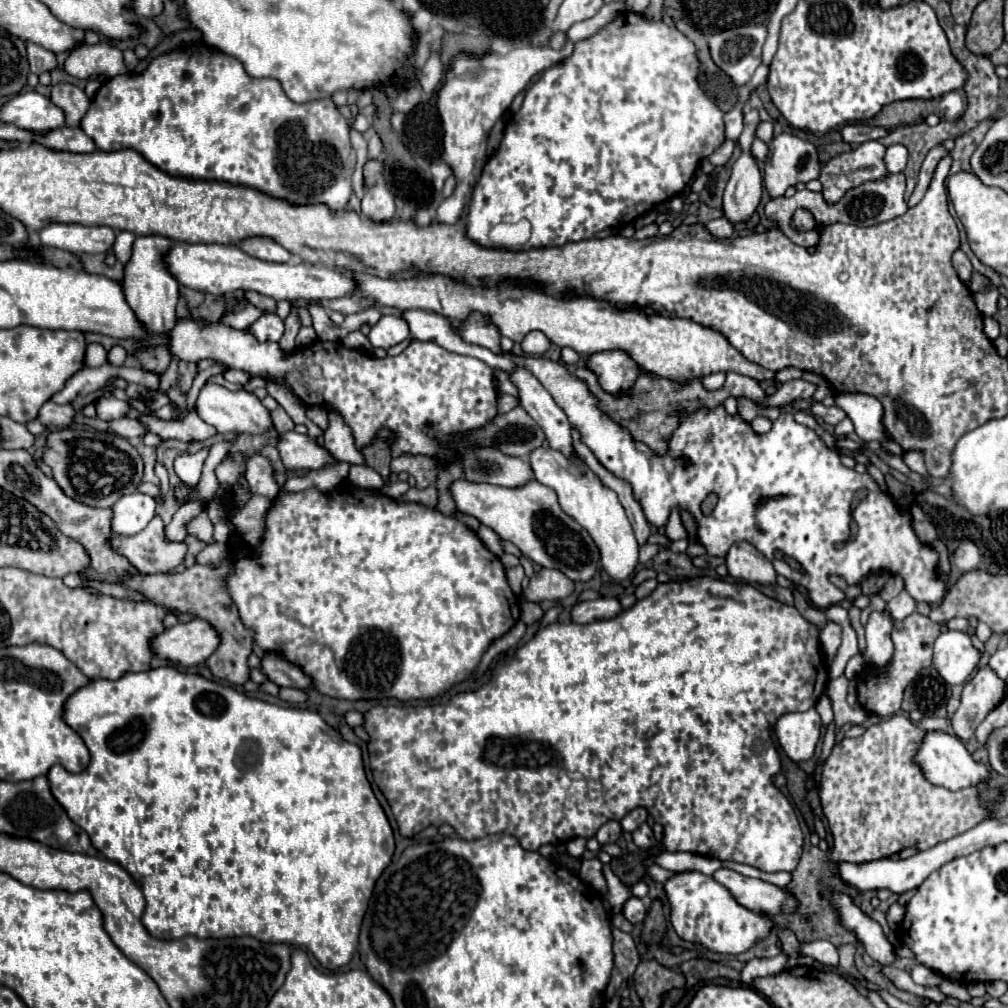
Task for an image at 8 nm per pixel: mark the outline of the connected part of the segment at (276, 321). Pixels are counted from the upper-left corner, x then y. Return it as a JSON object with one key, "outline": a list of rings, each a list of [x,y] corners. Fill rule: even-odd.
{"outline":[[[264,313],[248,331],[252,331],[258,341],[280,341],[284,335],[284,321],[276,313]]]}

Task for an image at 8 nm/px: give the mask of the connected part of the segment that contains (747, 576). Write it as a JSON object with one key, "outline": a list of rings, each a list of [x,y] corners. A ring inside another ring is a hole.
{"outline":[[[738,541],[730,547],[726,555],[728,575],[734,579],[742,579],[746,583],[768,585],[776,581],[776,571],[772,563],[748,541]]]}

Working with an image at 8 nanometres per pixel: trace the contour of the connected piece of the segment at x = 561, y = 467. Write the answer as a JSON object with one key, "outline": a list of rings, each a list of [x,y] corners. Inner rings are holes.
{"outline":[[[542,445],[540,449],[534,449],[528,459],[534,469],[536,481],[554,489],[562,511],[568,517],[572,517],[574,521],[578,521],[590,533],[590,537],[594,539],[594,543],[600,549],[604,571],[618,581],[630,577],[638,563],[638,541],[634,537],[630,521],[628,521],[624,507],[620,505],[616,493],[612,493],[612,489],[602,485],[602,481],[592,473],[592,469],[588,469],[588,465],[584,465],[580,461],[580,457],[576,453],[564,455],[562,451]]]}

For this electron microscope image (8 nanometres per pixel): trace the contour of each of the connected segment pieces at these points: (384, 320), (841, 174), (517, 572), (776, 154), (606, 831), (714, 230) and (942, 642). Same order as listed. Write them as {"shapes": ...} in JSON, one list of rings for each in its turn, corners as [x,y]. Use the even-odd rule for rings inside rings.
{"shapes":[[[[382,315],[380,321],[370,329],[370,335],[368,335],[370,343],[382,349],[390,349],[408,337],[410,337],[408,325],[398,315]]],[[[866,141],[858,149],[834,157],[828,163],[826,173],[828,173],[828,179],[832,179],[832,187],[836,187],[836,193],[844,195],[848,189],[858,187],[858,185],[862,185],[866,181],[882,181],[882,179],[886,179],[888,171],[884,167],[884,153],[886,153],[886,147],[880,141]]],[[[522,565],[508,569],[508,571],[506,571],[506,575],[508,575],[510,589],[512,589],[516,595],[520,595],[520,593],[522,593],[522,589],[520,589],[520,583],[522,583],[522,579],[524,579],[524,569],[522,569]]],[[[782,133],[772,139],[770,155],[764,165],[764,183],[770,197],[780,197],[790,185],[818,179],[818,151],[810,141],[792,133]]],[[[608,821],[606,825],[602,825],[596,833],[596,839],[600,845],[608,845],[608,843],[616,843],[616,839],[620,837],[622,829],[620,829],[620,823],[618,821]]],[[[726,217],[708,221],[706,225],[708,225],[708,231],[710,231],[714,237],[718,237],[718,239],[728,239],[728,237],[732,237],[732,233],[734,233],[734,227],[732,227],[732,223],[730,223]]],[[[946,631],[934,643],[932,665],[950,685],[964,685],[978,669],[982,653],[972,645],[970,635]]]]}

